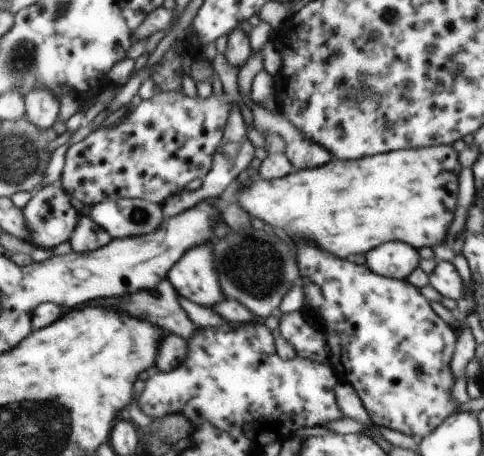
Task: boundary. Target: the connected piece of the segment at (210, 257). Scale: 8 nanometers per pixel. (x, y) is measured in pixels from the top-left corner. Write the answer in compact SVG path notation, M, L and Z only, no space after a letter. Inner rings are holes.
M216 242L192 248L170 272L176 290L202 306L216 307L226 300L226 292L216 270Z

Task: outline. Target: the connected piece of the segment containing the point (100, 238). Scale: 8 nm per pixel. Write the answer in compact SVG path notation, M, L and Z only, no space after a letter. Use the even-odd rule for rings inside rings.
M92 216L82 217L80 226L76 230L70 245L80 254L88 254L92 250L100 250L111 244L112 235Z

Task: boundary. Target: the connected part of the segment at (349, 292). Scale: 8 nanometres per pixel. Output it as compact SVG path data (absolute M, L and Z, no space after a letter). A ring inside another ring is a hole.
M302 248L300 250L300 266L303 267L304 277L305 277L305 304L302 307L302 311L310 316L314 312L314 304L322 304L324 308L324 318L326 322L330 324L330 328L334 328L340 336L342 336L342 358L344 358L344 366L346 366L346 374L352 382L352 388L356 390L356 394L362 400L362 404L370 416L370 420L378 426L385 428L390 428L390 430L397 430L406 435L420 436L420 438L426 438L428 434L432 434L442 422L446 421L451 414L458 411L460 403L457 400L453 400L450 394L450 386L452 386L452 378L454 375L450 376L450 368L448 368L448 362L452 362L452 356L454 356L456 350L456 336L452 330L448 330L448 324L436 316L436 312L432 310L432 306L428 306L429 300L422 296L421 292L418 292L416 286L412 286L407 280L398 280L384 275L376 274L375 271L370 270L368 266L358 265L350 260L342 258L332 258L330 254L324 254L316 248Z

